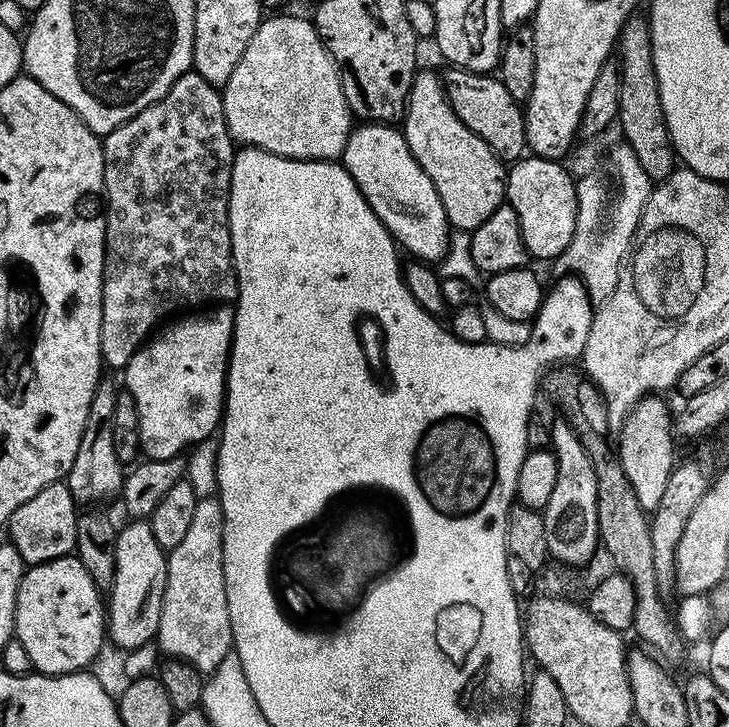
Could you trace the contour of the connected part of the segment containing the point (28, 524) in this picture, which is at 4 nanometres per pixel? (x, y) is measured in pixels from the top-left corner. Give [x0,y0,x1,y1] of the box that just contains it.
[6,480,78,565]

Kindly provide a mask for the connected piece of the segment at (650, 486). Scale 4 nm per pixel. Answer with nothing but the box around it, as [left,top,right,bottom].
[618,394,678,510]

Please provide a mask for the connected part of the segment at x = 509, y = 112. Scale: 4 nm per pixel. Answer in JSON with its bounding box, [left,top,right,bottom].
[442,66,528,162]

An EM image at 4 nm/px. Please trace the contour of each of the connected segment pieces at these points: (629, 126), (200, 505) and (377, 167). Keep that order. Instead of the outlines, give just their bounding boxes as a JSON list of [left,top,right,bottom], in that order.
[[618,14,678,182],[154,496,233,674],[342,122,450,262]]

